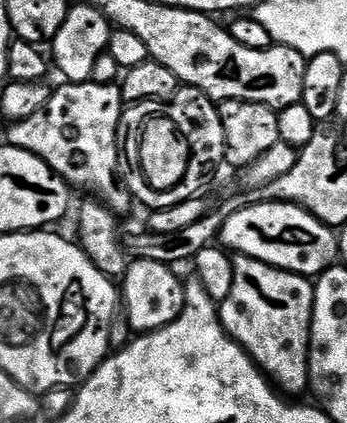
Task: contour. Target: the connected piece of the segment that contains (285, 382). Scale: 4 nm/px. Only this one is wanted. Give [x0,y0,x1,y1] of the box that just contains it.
[218,257,315,395]

